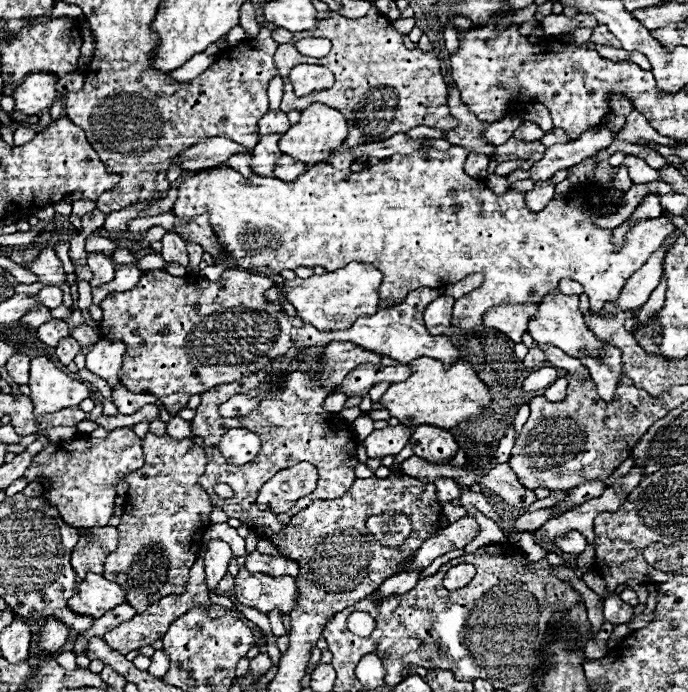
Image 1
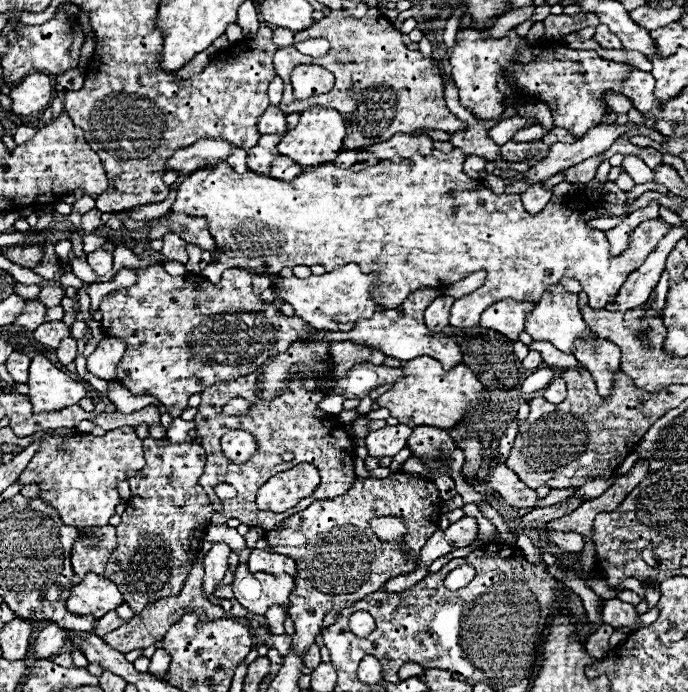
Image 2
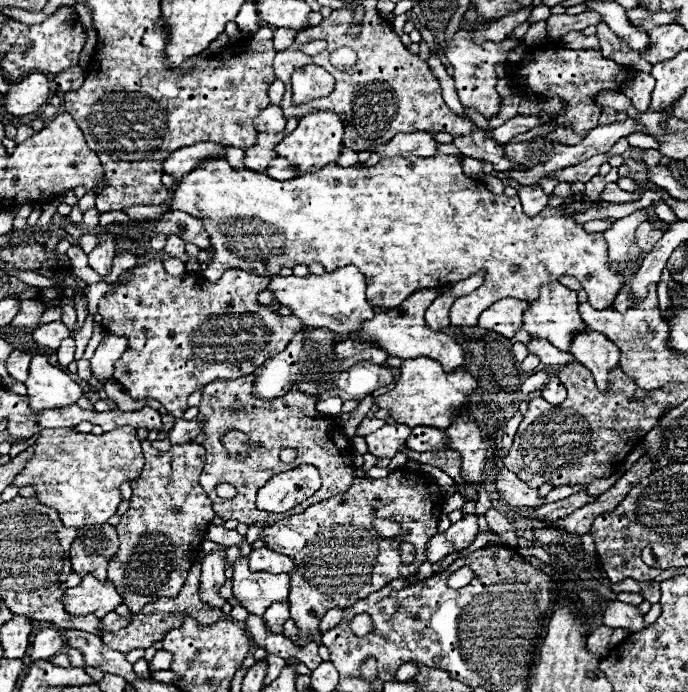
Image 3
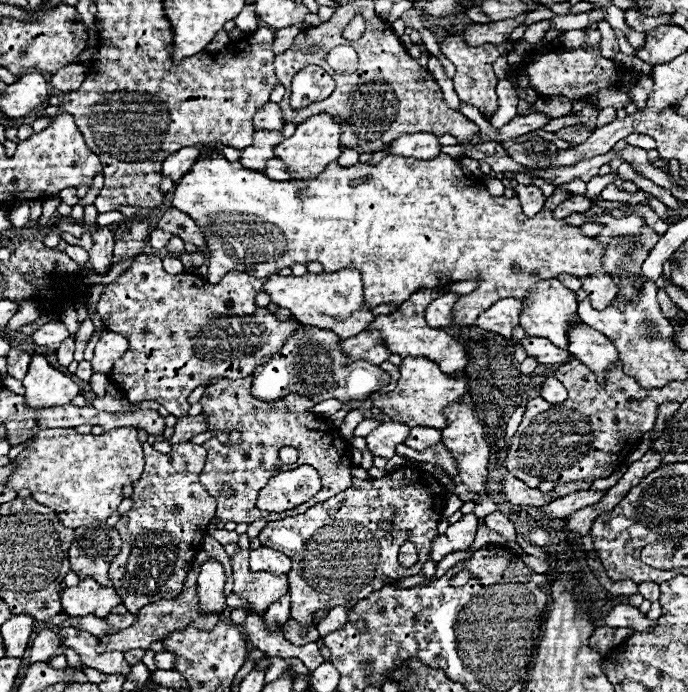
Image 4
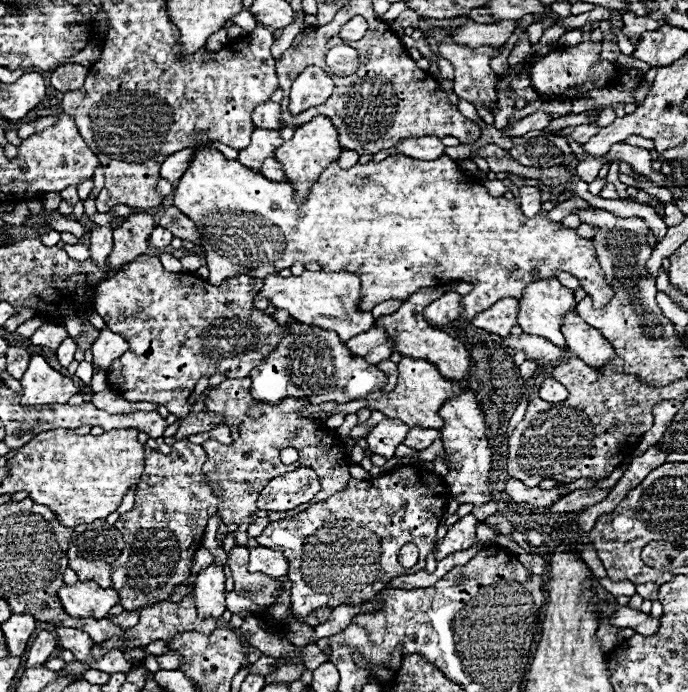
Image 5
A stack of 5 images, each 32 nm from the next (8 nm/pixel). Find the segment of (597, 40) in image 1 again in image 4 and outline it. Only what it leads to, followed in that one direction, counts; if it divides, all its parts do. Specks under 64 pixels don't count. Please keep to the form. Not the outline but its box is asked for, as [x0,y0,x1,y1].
[598,20,618,58]

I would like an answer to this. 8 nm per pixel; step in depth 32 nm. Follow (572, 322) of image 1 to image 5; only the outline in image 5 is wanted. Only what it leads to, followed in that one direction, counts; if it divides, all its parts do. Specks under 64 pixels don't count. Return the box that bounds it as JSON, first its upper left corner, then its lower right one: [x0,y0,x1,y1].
[518,278,576,348]

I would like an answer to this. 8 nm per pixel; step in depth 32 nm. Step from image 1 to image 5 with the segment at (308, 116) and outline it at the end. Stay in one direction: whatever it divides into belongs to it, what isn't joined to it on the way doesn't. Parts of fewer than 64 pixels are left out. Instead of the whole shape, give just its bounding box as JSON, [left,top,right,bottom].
[274,116,342,200]

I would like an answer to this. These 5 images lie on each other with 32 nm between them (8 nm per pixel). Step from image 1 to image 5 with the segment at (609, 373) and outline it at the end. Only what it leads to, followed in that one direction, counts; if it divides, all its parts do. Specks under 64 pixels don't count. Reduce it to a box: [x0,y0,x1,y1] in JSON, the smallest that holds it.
[564,312,616,370]

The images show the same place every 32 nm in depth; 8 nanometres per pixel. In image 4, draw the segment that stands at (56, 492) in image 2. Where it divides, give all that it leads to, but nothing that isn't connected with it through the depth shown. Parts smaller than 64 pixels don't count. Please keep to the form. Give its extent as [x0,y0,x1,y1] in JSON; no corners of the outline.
[6,426,144,528]

